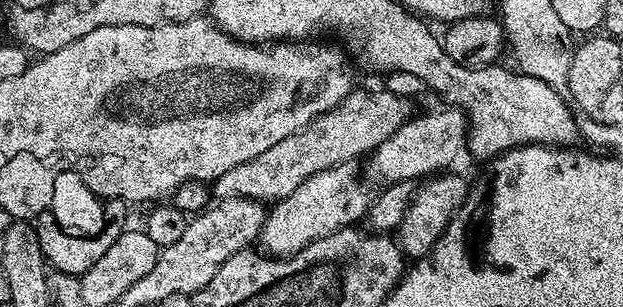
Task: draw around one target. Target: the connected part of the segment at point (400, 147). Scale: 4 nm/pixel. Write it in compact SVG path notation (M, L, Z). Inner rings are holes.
M443 107L430 114L414 116L394 135L387 138L372 151L367 159L368 174L380 186L417 181L422 176L435 175L449 169L449 166L467 145L467 118L455 107Z

